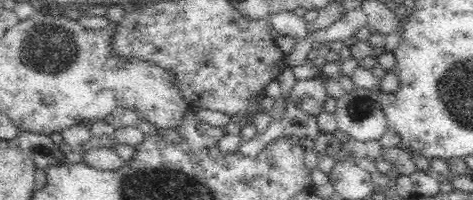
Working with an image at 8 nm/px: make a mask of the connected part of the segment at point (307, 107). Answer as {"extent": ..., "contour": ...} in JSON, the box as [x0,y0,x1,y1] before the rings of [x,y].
{"extent":[287,76,329,116],"contour":[[[316,76],[309,80],[297,81],[287,99],[289,104],[316,116],[325,110],[325,103],[329,97],[327,96],[325,82]]]}

